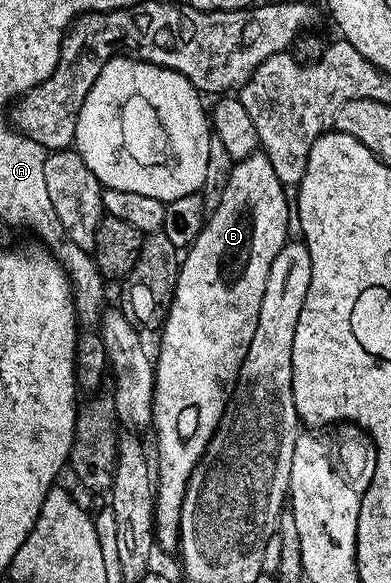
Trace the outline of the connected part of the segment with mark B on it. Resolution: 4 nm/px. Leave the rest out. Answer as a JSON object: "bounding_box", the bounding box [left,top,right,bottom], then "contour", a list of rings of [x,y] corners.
{"bounding_box":[151,152,293,551],"contour":[[[261,152],[250,154],[248,158],[240,158],[235,163],[233,172],[229,176],[229,184],[225,184],[225,192],[221,196],[221,204],[210,211],[209,217],[204,221],[203,230],[190,246],[186,247],[185,253],[181,258],[179,267],[179,279],[175,285],[175,295],[171,301],[171,307],[167,313],[167,319],[164,320],[161,327],[163,339],[159,342],[159,358],[154,359],[155,363],[155,395],[151,405],[151,421],[153,431],[155,430],[155,446],[159,449],[159,466],[157,462],[157,485],[155,488],[155,540],[160,551],[179,549],[179,517],[181,508],[185,500],[187,491],[187,481],[191,479],[191,474],[195,471],[199,461],[203,459],[203,453],[207,450],[209,440],[215,435],[215,430],[219,427],[219,421],[223,419],[223,414],[227,410],[227,401],[230,400],[235,388],[235,381],[239,378],[239,369],[245,360],[245,352],[249,352],[249,344],[253,340],[253,332],[257,332],[257,316],[261,312],[261,300],[265,296],[265,280],[269,280],[269,268],[281,252],[281,248],[289,240],[287,234],[287,221],[292,221],[293,210],[287,207],[288,191],[277,180],[277,172],[273,172],[273,164],[269,164],[269,156]]]}

